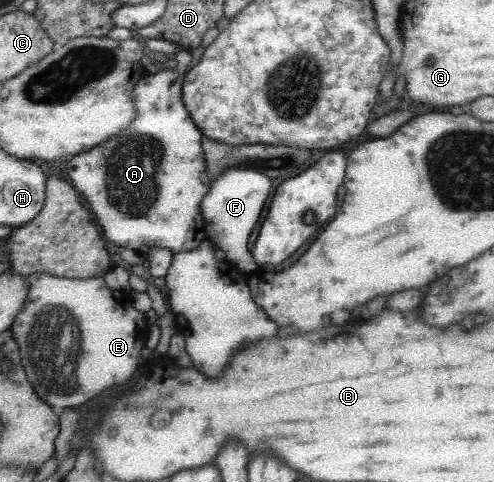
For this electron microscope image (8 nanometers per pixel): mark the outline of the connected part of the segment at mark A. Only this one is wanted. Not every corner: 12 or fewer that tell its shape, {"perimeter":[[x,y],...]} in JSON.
{"perimeter":[[184,75],[134,87],[136,118],[67,162],[105,238],[207,240],[213,181]]}

